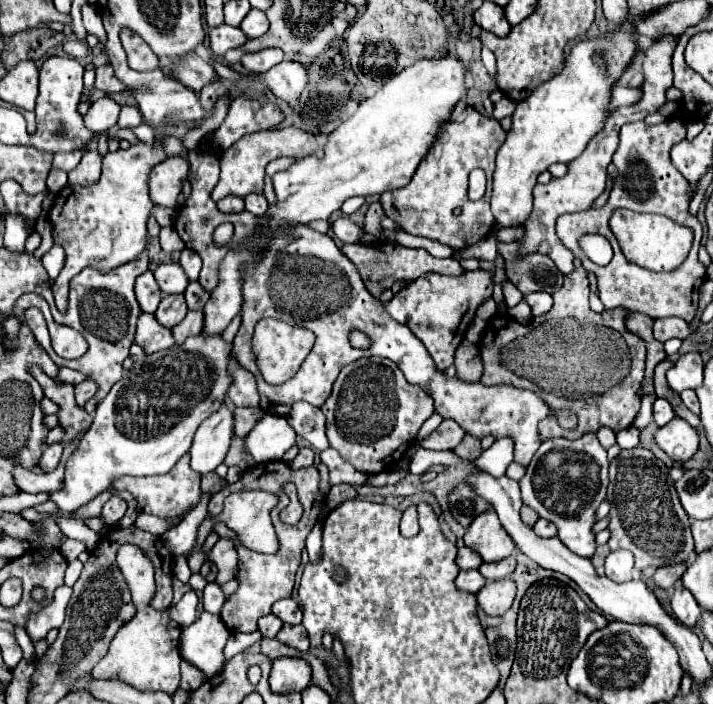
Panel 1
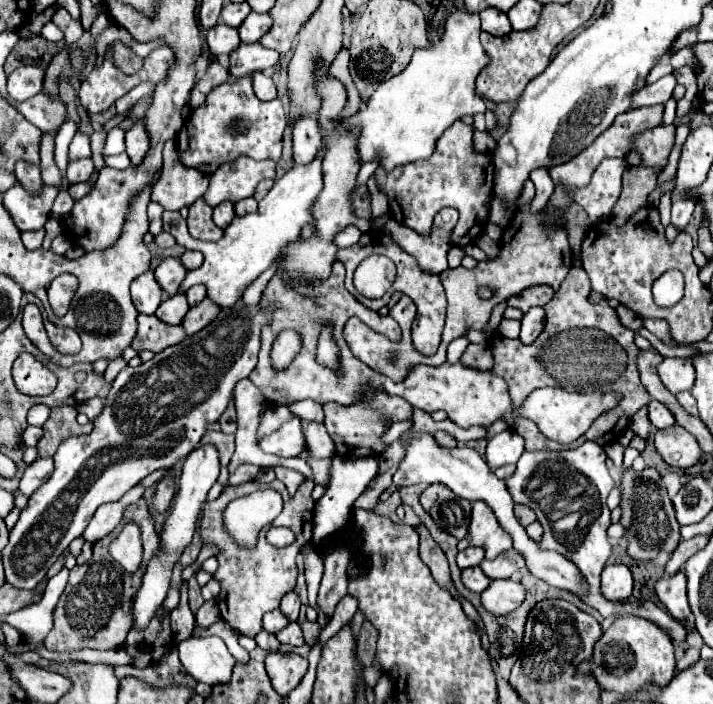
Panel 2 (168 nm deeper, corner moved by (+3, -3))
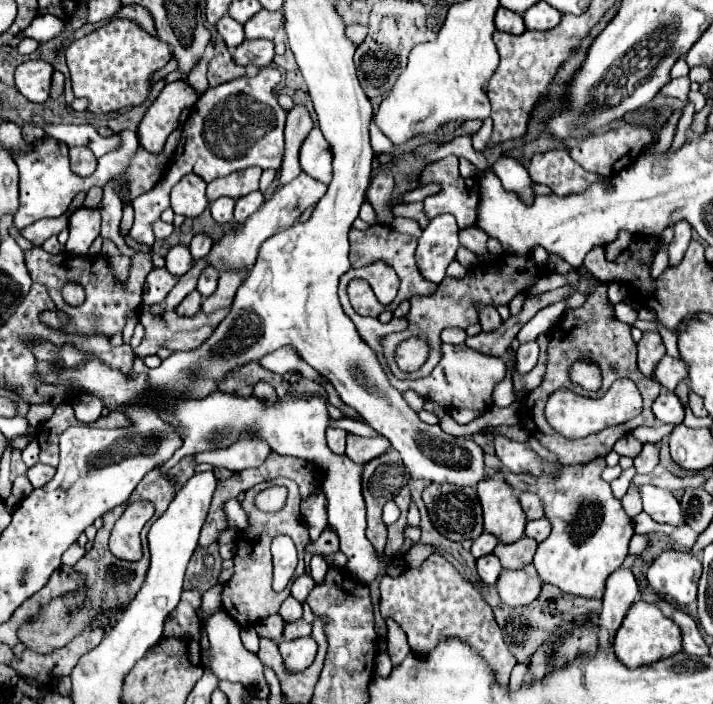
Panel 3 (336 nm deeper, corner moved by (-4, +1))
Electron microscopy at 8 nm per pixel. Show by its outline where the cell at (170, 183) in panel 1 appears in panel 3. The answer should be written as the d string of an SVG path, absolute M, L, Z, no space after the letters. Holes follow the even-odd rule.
M187 174L183 180L179 180L171 190L173 212L189 218L199 216L209 204L205 198L205 186L205 180L199 180L195 174Z

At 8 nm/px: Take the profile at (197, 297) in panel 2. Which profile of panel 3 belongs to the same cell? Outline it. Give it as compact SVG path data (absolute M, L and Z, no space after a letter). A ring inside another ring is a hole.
M205 268L203 274L199 276L199 284L197 284L197 290L203 298L211 296L217 288L217 280L219 280L219 272L215 268Z

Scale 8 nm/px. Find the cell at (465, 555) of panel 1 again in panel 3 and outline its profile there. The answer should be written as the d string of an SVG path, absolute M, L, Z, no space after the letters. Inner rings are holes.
M483 532L483 534L473 542L473 546L471 546L471 554L473 554L473 558L481 558L481 556L491 554L493 548L497 546L497 542L499 542L499 540L497 540L493 534Z

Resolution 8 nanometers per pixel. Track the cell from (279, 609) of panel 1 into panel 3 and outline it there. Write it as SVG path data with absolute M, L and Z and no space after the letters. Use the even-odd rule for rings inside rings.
M303 574L303 576L299 576L299 578L293 582L293 588L291 588L291 596L295 596L295 600L299 600L299 602L303 604L303 602L307 600L309 592L313 590L313 586L315 586L313 578L311 578L309 574Z

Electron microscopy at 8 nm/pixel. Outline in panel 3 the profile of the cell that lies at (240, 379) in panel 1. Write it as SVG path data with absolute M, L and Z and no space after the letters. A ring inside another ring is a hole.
M257 382L255 388L253 388L253 394L255 394L255 398L263 400L265 404L273 404L273 400L277 398L275 388L271 384L267 384L267 382Z

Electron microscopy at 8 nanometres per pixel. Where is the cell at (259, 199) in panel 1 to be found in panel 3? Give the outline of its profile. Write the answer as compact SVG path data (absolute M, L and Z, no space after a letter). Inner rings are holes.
M251 192L243 198L237 200L237 206L235 206L235 222L243 222L247 220L247 216L251 216L251 212L259 210L259 206L263 204L263 194L261 192Z

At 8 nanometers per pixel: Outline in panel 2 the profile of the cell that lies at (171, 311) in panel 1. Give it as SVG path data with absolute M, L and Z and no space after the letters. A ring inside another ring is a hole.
M176 294L176 296L164 300L164 302L158 306L156 316L158 316L160 320L164 320L166 324L182 324L188 308L190 308L190 306L188 306L186 296L184 296L184 294Z

